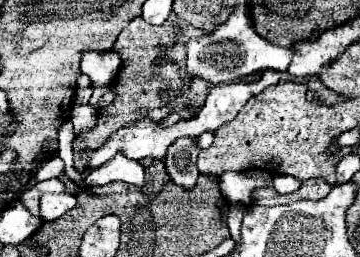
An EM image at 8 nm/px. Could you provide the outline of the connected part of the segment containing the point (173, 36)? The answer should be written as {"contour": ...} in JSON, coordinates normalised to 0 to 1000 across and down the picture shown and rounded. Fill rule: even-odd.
{"contour":[[[392,62],[364,78],[331,132],[325,156],[392,156],[381,171],[392,171],[392,210],[331,210],[342,265],[325,288],[325,319],[319,319],[319,389],[269,428],[269,482],[258,506],[225,521],[208,537],[203,553],[203,584],[208,584],[208,661],[214,669],[236,669],[242,646],[242,607],[247,591],[269,584],[297,537],[308,537],[314,506],[331,506],[347,482],[381,475],[392,459],[414,459],[425,475],[447,475],[458,451],[469,451],[475,436],[503,436],[514,420],[531,428],[536,451],[547,451],[547,428],[558,428],[558,412],[569,405],[569,381],[586,350],[581,319],[564,319],[558,304],[525,304],[519,319],[503,296],[503,265],[475,233],[475,265],[458,265],[458,233],[447,233],[447,210],[458,210],[458,195],[481,171],[497,171],[497,140],[503,117],[492,109],[492,93],[458,86],[447,101],[425,101],[408,93]]]}

